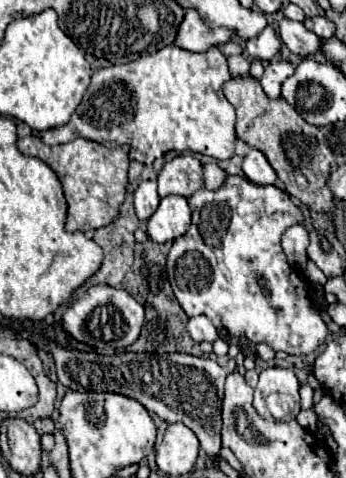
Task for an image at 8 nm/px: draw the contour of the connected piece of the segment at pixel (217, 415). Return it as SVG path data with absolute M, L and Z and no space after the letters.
M47 345L53 353L57 377L71 391L111 391L139 401L151 415L159 415L167 423L185 423L199 439L201 449L215 459L221 447L221 399L227 369L215 359L195 357L185 353L147 355L147 353L123 353L123 355L97 355L61 349Z

